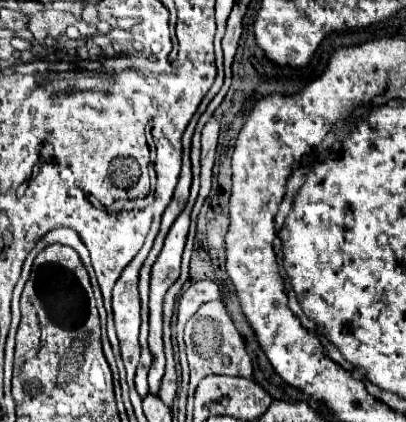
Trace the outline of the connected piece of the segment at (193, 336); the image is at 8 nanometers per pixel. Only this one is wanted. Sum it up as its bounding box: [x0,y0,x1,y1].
[184,300,252,394]

